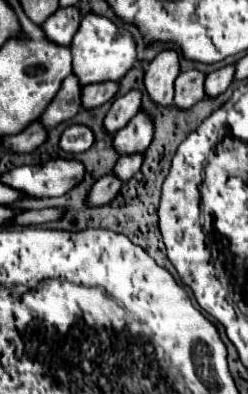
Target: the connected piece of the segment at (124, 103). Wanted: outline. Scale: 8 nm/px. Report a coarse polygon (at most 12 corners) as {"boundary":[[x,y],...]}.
{"boundary":[[141,92],[115,98],[103,128],[115,134],[141,106]]}

